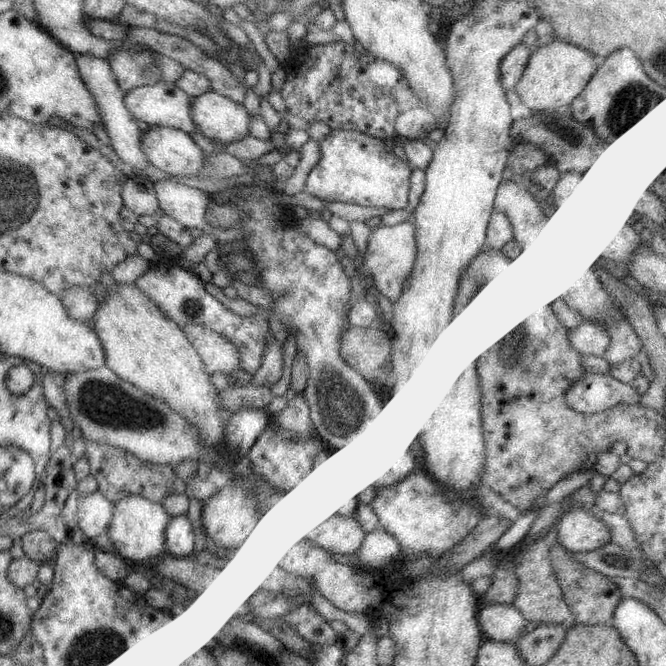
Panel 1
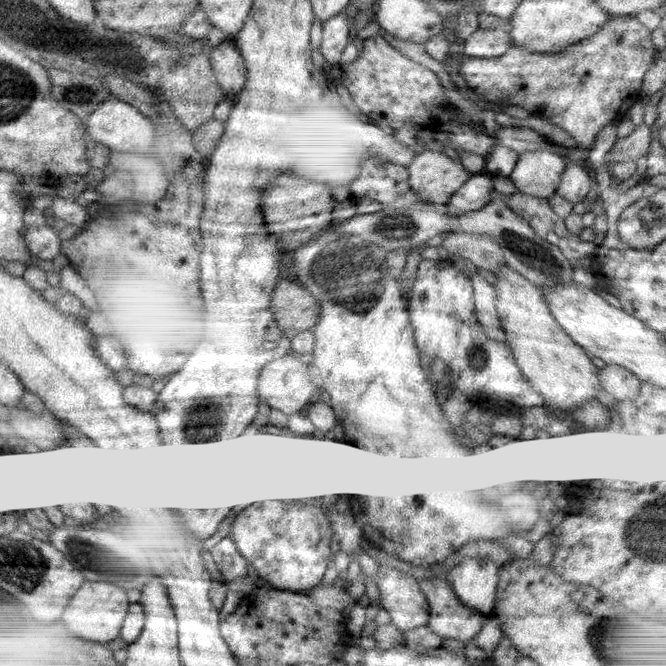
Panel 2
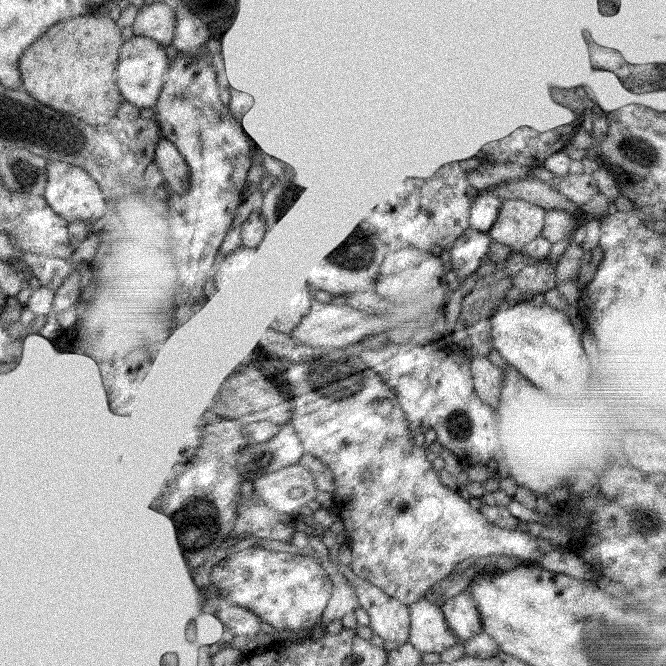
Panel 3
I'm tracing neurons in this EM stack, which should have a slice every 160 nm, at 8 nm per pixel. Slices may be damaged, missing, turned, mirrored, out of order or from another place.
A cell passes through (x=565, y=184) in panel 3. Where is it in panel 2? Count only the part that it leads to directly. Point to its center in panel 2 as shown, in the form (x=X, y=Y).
(x=635, y=145)

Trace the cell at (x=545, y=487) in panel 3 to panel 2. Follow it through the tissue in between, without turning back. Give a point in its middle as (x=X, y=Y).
(x=552, y=359)

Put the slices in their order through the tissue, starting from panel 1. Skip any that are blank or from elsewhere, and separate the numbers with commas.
1, 2, 3

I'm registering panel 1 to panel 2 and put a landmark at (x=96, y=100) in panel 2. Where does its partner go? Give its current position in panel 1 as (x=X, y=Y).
(x=615, y=560)

